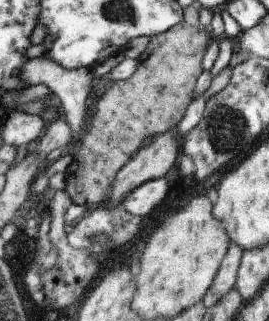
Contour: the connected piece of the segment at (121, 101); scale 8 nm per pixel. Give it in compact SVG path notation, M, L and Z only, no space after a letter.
M184 20L169 32L151 38L132 79L120 83L111 81L104 90L108 93L98 105L100 111L90 133L75 149L73 162L68 167L66 190L76 204L102 205L108 199L118 174L145 147L146 141L154 135L162 136L177 129L182 123L195 100L196 81L205 72L204 57L213 38L204 25L192 25Z

